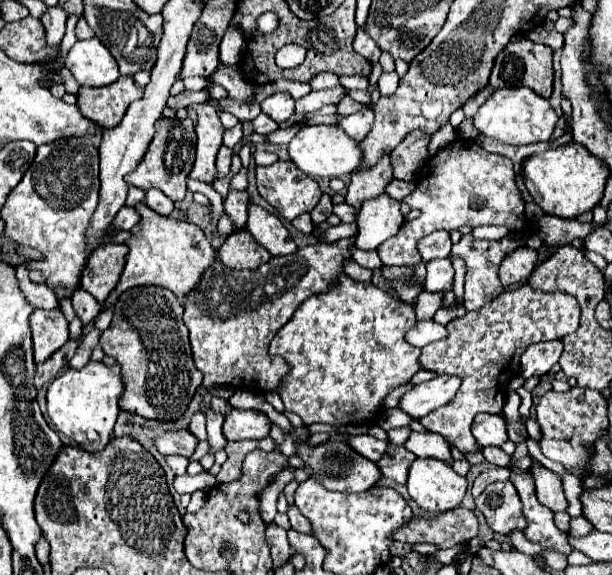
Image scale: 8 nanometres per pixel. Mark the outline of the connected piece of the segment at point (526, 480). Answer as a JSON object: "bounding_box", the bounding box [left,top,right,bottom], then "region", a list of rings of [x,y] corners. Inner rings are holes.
{"bounding_box":[511,474,573,556],"region":[[[517,474],[517,476],[511,476],[511,482],[515,484],[523,504],[523,514],[527,520],[525,538],[547,550],[553,550],[565,556],[571,554],[573,546],[567,542],[567,532],[555,526],[553,512],[547,510],[547,506],[539,504],[539,500],[535,498],[533,478],[529,474]]]}

